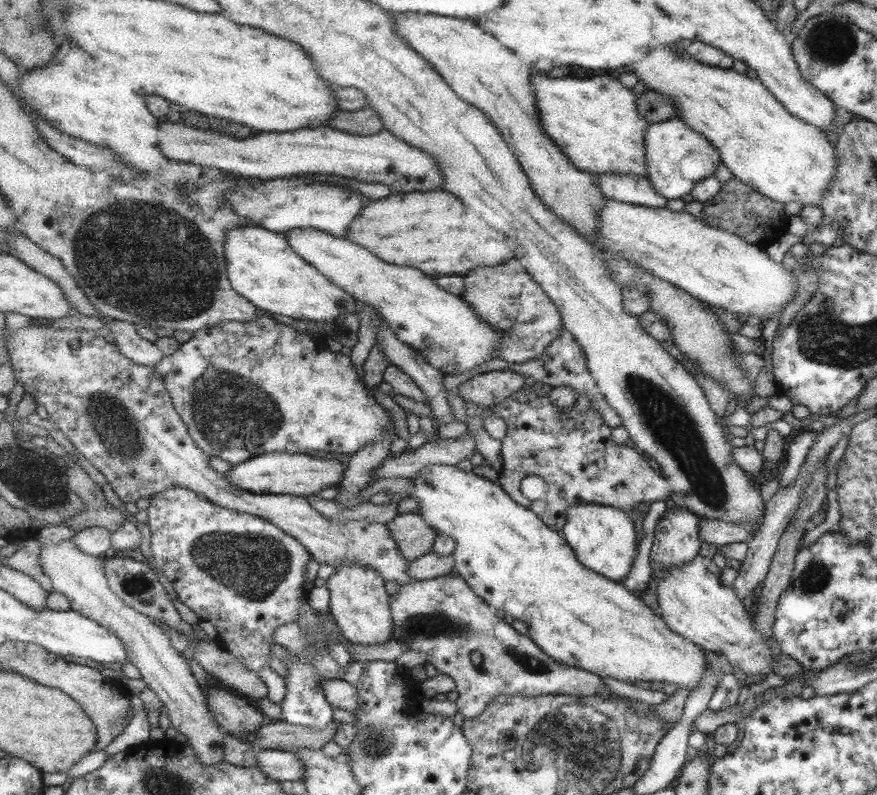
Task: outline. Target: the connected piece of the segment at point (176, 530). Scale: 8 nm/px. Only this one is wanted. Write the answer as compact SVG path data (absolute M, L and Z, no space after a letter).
M168 488L167 491L151 495L149 499L149 528L151 532L152 557L150 563L154 566L154 569L161 570L163 575L167 577L167 580L174 584L174 590L172 592L174 599L177 599L179 602L186 605L198 616L199 620L213 624L217 630L217 641L220 643L221 647L227 652L230 652L239 662L242 662L245 668L252 670L254 674L259 676L269 687L270 691L267 698L269 698L271 702L280 705L287 696L288 686L286 684L286 679L279 676L279 674L271 668L271 648L273 648L276 643L274 634L277 632L277 629L281 628L284 624L299 620L301 605L303 605L303 599L306 598L304 584L307 577L306 574L308 573L308 564L311 562L311 559L313 559L312 554L305 546L297 541L294 536L285 534L283 529L273 524L272 521L265 520L261 516L253 516L249 513L237 512L233 509L215 505L211 500L188 488Z

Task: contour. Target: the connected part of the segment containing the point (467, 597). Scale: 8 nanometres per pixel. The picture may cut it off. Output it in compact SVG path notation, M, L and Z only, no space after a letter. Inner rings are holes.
M440 576L439 578L432 578L427 580L413 581L407 583L399 588L399 592L391 596L392 599L392 617L393 624L395 624L395 633L392 634L392 638L395 640L400 640L405 644L408 644L408 648L411 651L422 652L427 663L432 664L438 673L447 674L449 677L453 678L456 682L456 691L458 692L458 699L455 702L457 704L457 711L461 713L465 718L475 718L484 712L485 708L488 707L489 703L492 703L498 696L501 695L529 695L529 696L541 696L541 695L569 695L569 696L582 696L582 698L587 698L589 695L605 695L607 698L619 699L630 704L630 707L633 708L638 715L657 715L661 720L665 721L670 727L673 723L676 723L677 719L680 719L680 716L683 715L684 704L688 698L687 689L677 689L671 695L668 695L668 699L659 703L657 705L645 705L640 701L629 700L623 696L617 696L609 692L607 686L605 686L599 679L597 675L587 672L585 669L577 668L576 666L569 666L566 664L561 664L556 660L553 660L552 657L547 656L538 646L536 641L532 639L531 636L523 636L513 625L512 623L507 624L503 622L503 619L499 616L495 616L494 609L491 605L488 604L484 598L481 598L469 585L468 581L464 577L460 576ZM477 650L481 652L483 656L483 663L481 665L476 665L471 662L471 652Z

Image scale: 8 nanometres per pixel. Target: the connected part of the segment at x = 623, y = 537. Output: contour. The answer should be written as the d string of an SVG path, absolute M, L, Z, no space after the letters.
M591 503L572 504L565 515L560 533L576 553L576 559L585 568L620 583L637 554L632 517L621 509Z

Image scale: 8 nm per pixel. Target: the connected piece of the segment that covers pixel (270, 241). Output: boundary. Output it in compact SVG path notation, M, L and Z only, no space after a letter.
M259 225L233 227L227 232L224 249L228 263L228 279L232 281L232 287L255 304L262 313L283 314L292 319L313 321L321 325L322 322L337 320L337 316L342 314L357 313L360 310L359 300L301 258L289 244L285 233L273 232Z

